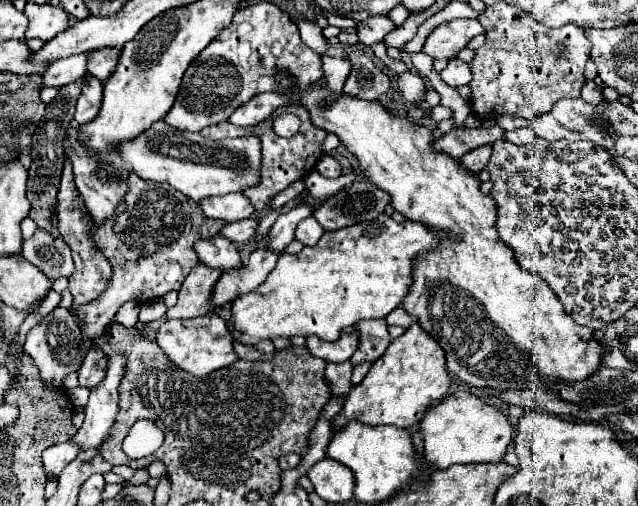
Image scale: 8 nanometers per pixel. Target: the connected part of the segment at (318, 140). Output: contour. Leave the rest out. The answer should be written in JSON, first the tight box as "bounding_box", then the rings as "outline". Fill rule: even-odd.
{"bounding_box":[202,104,326,212],"outline":[[[294,104],[294,106],[286,106],[286,108],[278,108],[268,120],[264,120],[262,124],[256,124],[254,128],[236,128],[234,124],[230,122],[224,122],[224,124],[216,124],[216,126],[210,126],[210,128],[204,128],[202,130],[202,136],[210,138],[210,140],[222,140],[222,138],[238,138],[238,136],[258,136],[260,142],[262,142],[262,182],[254,188],[246,188],[244,194],[250,198],[252,206],[256,208],[256,212],[262,212],[264,208],[268,208],[270,200],[282,192],[288,184],[292,184],[294,180],[300,180],[304,178],[306,174],[310,174],[318,162],[318,158],[322,156],[322,142],[326,140],[326,132],[316,128],[312,124],[312,118],[310,114],[304,110],[302,104]],[[284,112],[292,112],[296,116],[300,116],[302,120],[302,126],[298,130],[298,134],[294,134],[292,138],[280,138],[274,130],[272,130],[272,122],[276,116],[284,114]]]}

